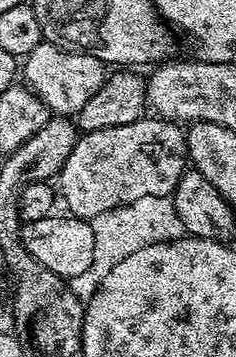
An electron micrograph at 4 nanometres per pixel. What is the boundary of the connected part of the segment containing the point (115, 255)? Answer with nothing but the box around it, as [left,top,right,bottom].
[69,195,186,302]

